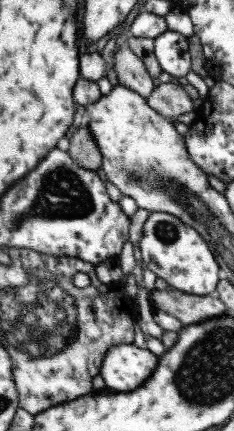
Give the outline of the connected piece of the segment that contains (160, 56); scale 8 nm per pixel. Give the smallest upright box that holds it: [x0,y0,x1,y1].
[153,29,190,80]

